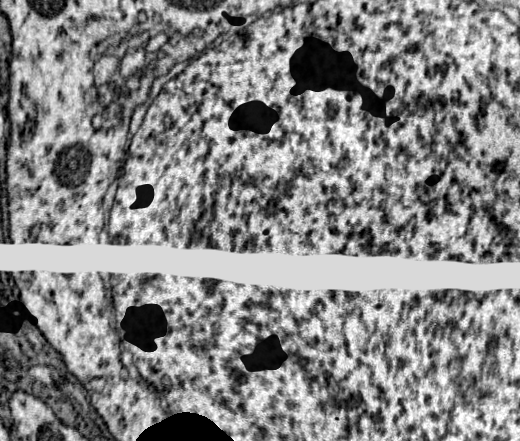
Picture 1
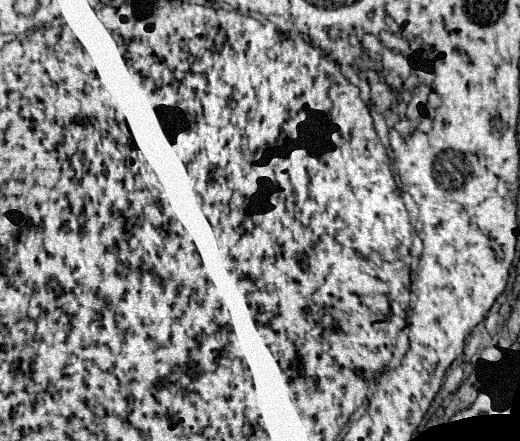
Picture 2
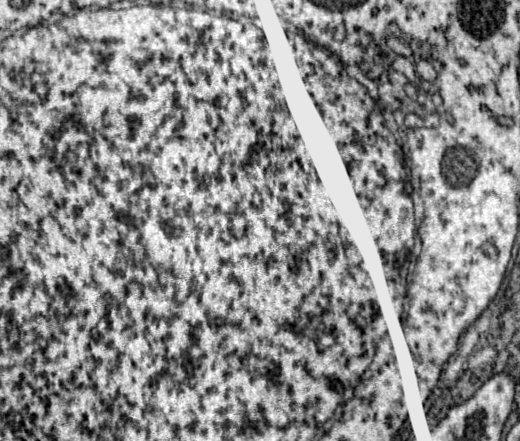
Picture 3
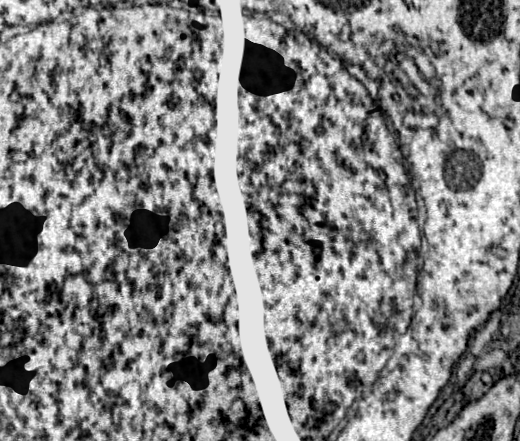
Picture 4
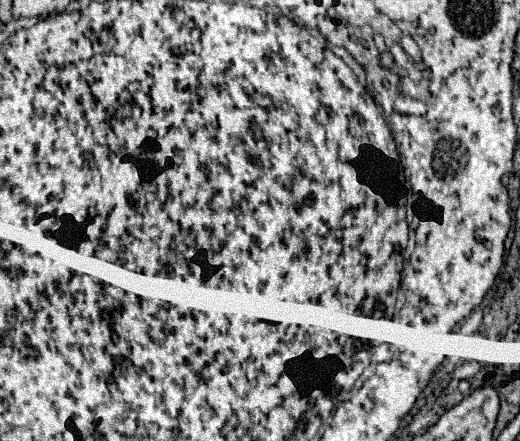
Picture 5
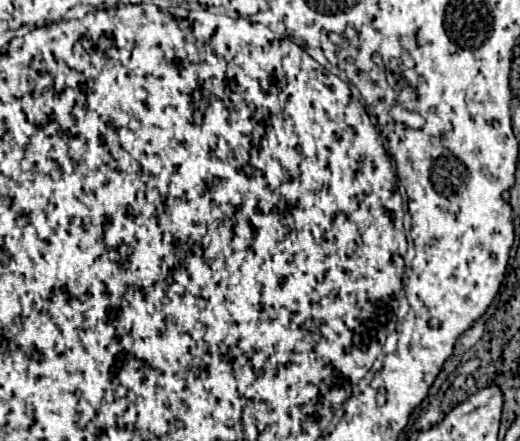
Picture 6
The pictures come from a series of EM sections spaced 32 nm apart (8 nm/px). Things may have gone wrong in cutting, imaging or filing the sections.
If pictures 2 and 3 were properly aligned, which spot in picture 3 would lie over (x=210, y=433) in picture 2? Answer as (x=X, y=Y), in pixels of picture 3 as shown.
(x=204, y=427)

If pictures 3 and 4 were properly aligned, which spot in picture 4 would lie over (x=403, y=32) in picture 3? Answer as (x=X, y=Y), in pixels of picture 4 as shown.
(x=406, y=33)

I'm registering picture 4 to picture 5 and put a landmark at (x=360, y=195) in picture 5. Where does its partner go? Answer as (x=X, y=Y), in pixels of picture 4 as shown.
(x=364, y=198)

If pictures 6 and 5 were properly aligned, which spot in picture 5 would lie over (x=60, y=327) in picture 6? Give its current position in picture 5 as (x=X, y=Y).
(x=53, y=324)

